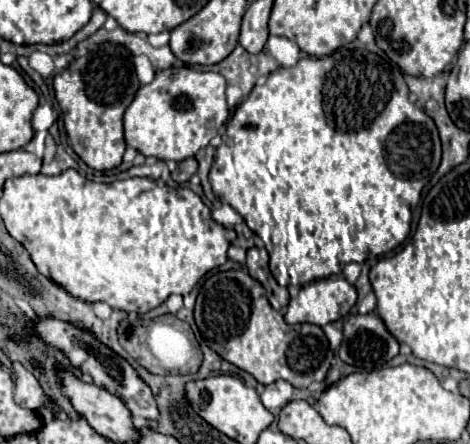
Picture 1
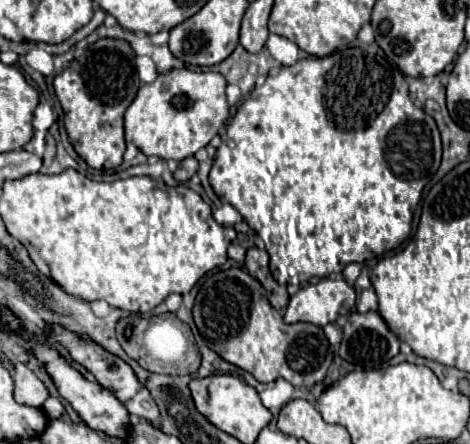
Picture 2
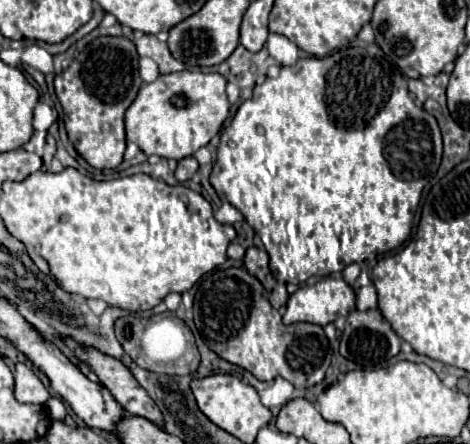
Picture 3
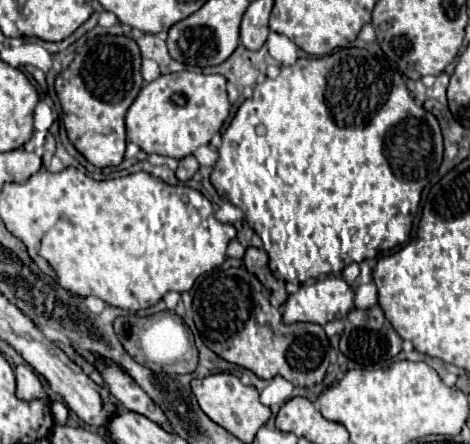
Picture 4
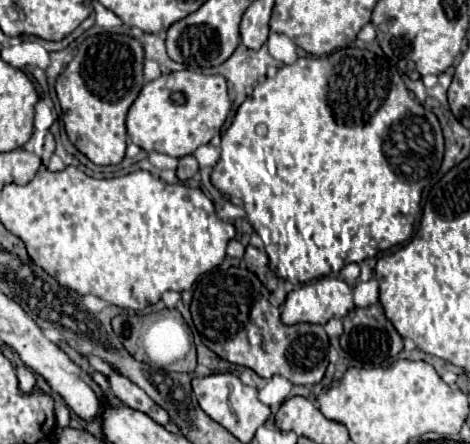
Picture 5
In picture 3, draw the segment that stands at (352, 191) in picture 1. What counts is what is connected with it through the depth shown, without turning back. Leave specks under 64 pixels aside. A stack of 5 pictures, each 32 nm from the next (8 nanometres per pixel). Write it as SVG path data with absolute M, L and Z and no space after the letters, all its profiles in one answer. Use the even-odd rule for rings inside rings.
M342 48L324 58L302 58L294 66L280 68L276 78L266 78L264 84L256 86L252 98L244 100L234 114L230 126L226 126L222 134L222 142L218 146L216 162L210 172L210 184L216 194L230 202L234 208L242 212L246 222L254 228L254 232L264 242L264 248L270 256L270 270L278 282L304 284L312 276L330 276L342 272L352 262L364 262L376 258L378 254L390 252L398 248L412 230L412 218L419 205L422 190L436 174L442 158L442 138L434 116L418 108L408 96L408 86L400 70L378 58L372 58L364 48Z

